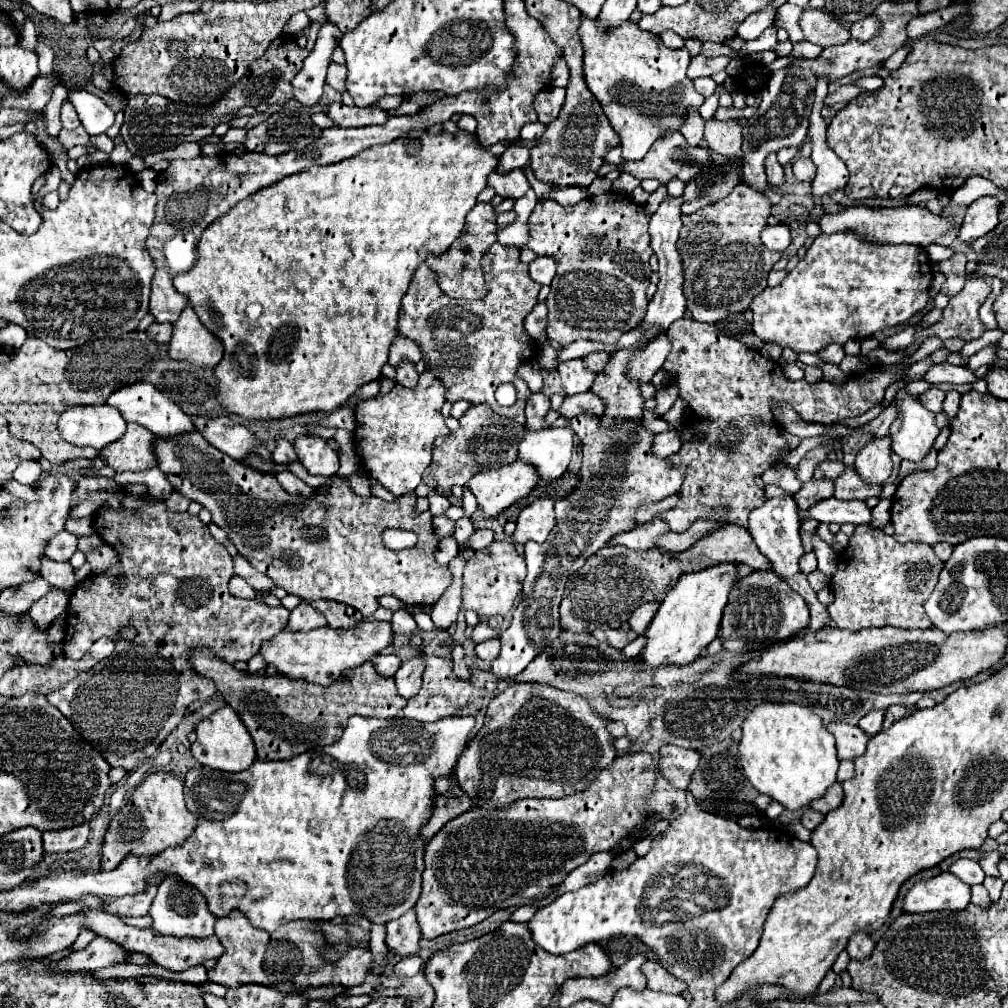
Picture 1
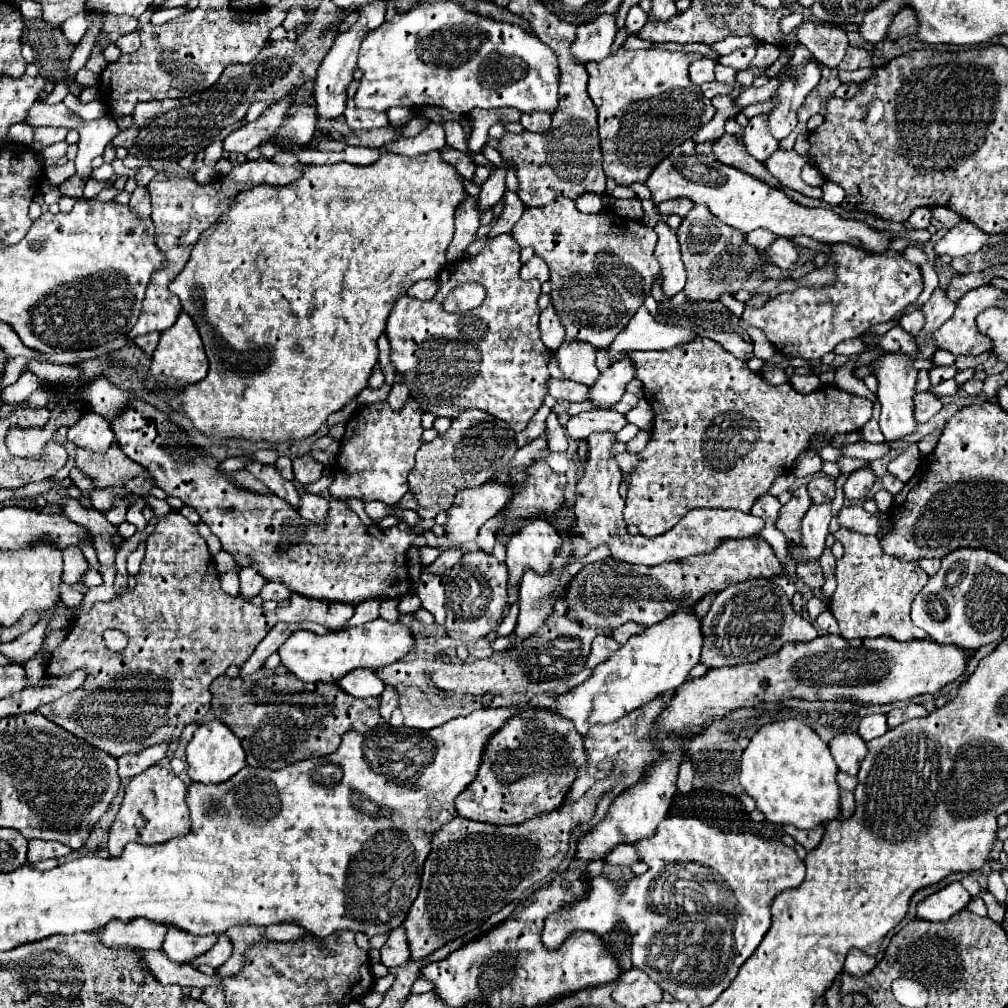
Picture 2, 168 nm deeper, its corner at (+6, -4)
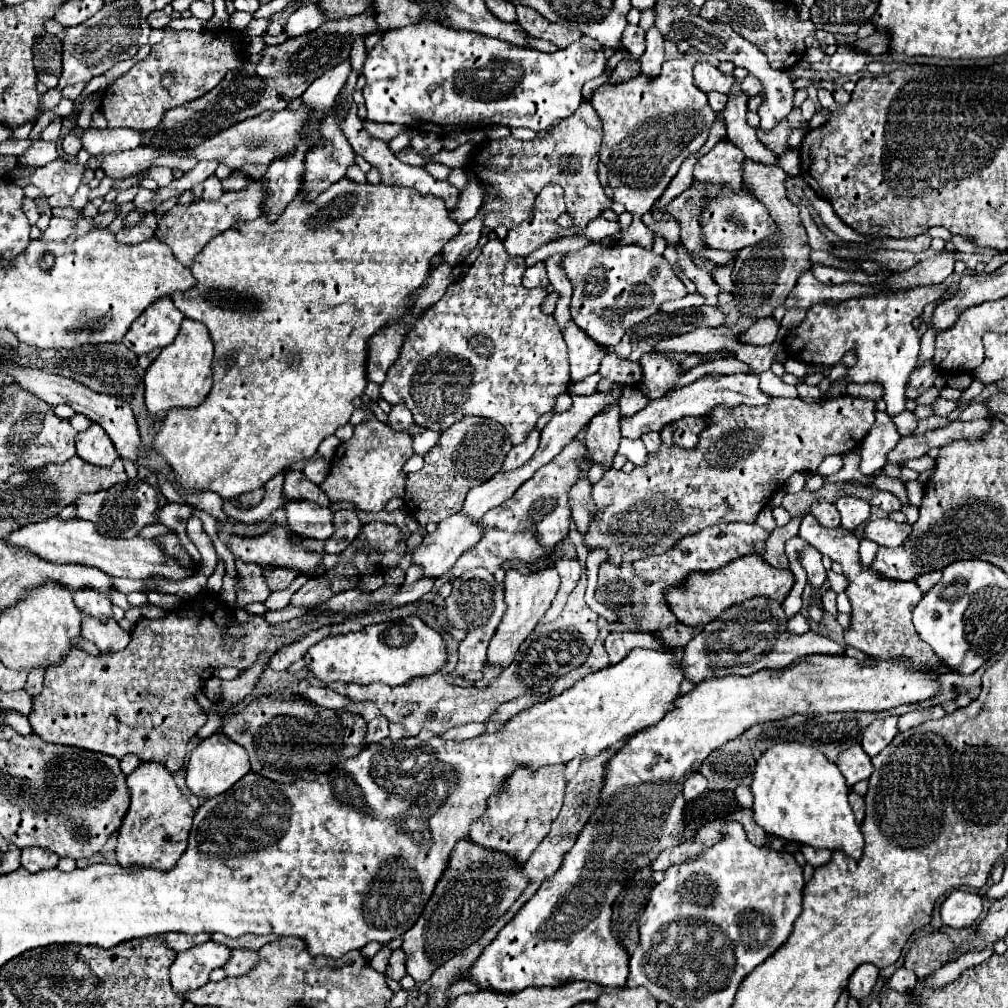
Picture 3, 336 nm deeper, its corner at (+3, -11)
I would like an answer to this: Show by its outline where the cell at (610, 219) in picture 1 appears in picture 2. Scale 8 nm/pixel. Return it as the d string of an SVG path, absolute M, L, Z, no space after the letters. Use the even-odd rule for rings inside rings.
M560 198L546 206L526 208L510 234L520 246L532 246L536 256L540 256L550 266L550 298L554 310L558 310L558 318L562 318L566 340L586 342L596 350L610 346L618 330L622 330L622 326L626 326L626 322L630 322L630 318L642 306L654 278L660 274L660 266L654 258L656 236L650 226L642 224L640 220L624 218L614 210L582 214L576 210L574 200L570 198Z

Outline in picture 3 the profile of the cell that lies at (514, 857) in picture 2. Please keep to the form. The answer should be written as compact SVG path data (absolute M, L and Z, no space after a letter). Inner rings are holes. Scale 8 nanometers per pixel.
M463 839L457 843L457 847L453 849L449 867L445 869L443 879L437 883L431 901L427 903L425 911L421 913L421 917L417 919L417 923L403 935L403 951L405 951L405 967L407 973L417 981L423 983L433 975L433 969L437 969L439 965L443 965L445 961L449 961L451 957L455 957L457 953L461 953L463 949L467 949L469 945L473 945L523 893L523 889L527 887L527 877L523 877L523 867L513 859L513 857L505 857L503 853L497 851L487 851L481 849L479 845L475 845L469 839Z

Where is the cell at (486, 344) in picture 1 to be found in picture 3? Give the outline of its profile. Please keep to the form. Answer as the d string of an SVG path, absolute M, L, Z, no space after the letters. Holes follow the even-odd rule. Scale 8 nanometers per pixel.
M499 239L487 241L467 275L451 283L441 301L417 319L413 333L405 339L399 359L387 371L387 379L379 389L381 397L391 405L399 403L401 397L403 405L413 413L415 423L423 429L445 431L467 415L479 415L501 423L513 445L523 443L535 429L537 419L553 409L557 395L565 393L571 383L567 345L561 329L557 329L553 317L541 311L547 291L523 287L521 277L525 267L525 259L505 253Z

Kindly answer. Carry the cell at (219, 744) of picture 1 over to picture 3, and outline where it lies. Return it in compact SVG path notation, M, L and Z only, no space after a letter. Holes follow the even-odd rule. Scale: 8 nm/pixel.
M217 731L211 737L203 739L191 751L185 779L187 779L187 787L193 795L197 795L199 799L211 799L215 795L225 793L227 789L231 789L249 771L251 771L251 765L249 765L249 757L247 757L245 749L241 749L235 741L229 741L229 737L225 737L225 733Z

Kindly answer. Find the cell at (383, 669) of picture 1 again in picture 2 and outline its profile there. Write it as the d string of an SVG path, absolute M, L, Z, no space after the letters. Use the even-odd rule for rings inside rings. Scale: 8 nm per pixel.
M352 670L346 674L346 678L338 680L340 688L356 698L368 698L368 696L380 696L384 690L382 678L378 678L376 670Z

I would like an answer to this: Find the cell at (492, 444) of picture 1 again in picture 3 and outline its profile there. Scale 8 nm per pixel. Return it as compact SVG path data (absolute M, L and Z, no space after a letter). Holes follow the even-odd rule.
M463 417L439 435L439 441L423 457L423 469L407 475L403 501L409 515L425 527L427 523L441 523L445 517L459 513L469 489L499 473L511 447L513 445L501 423L485 417Z

